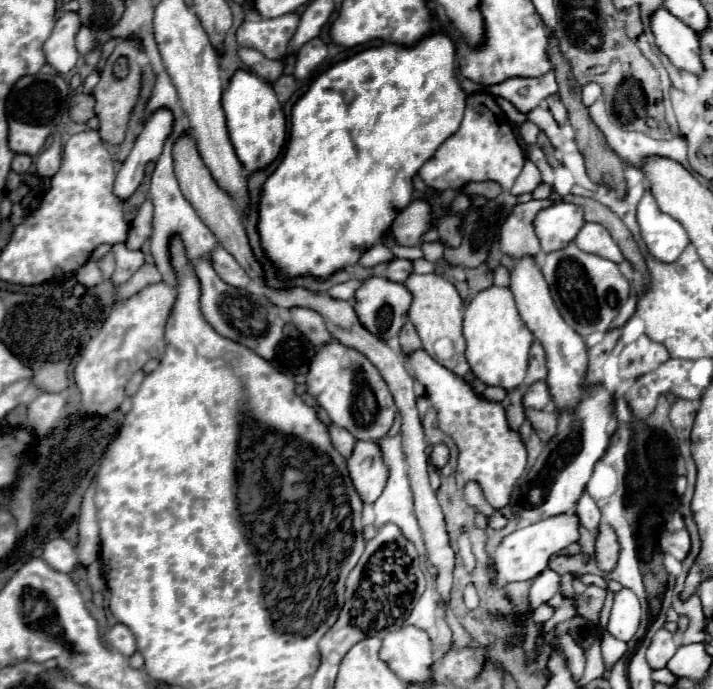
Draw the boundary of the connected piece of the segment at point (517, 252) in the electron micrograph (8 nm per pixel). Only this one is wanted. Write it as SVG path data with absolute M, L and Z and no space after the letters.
M530 200L526 204L516 204L508 218L502 224L502 240L500 248L504 254L508 254L514 260L520 260L524 256L542 256L540 242L534 234L534 218L542 208L548 208L554 204L552 200Z

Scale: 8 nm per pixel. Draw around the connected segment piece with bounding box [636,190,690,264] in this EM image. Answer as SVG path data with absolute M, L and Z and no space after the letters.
M646 190L638 202L636 220L650 256L658 262L676 262L690 242L688 234L682 230L682 224L658 210L658 202L650 190Z

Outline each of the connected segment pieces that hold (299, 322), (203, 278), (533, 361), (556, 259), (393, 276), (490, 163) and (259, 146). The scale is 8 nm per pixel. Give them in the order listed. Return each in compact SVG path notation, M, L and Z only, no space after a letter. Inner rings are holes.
M292 308L292 324L296 324L296 328L312 342L312 344L328 344L334 338L330 336L330 332L326 330L324 318L310 308Z
M208 260L194 264L194 272L196 272L200 286L202 286L202 298L200 298L202 314L212 324L212 328L222 336L232 338L234 342L248 346L264 360L272 360L276 344L282 338L282 328L286 324L280 318L280 308L274 306L272 302L268 302L266 296L252 298L252 294L248 290L228 286L224 280L220 280L220 276L214 272L214 268Z
M534 342L530 348L530 362L528 362L528 374L524 384L530 386L532 382L538 380L546 380L546 366L544 366L544 350L538 342Z
M570 242L562 250L546 254L540 268L544 280L550 286L550 294L554 298L556 308L580 336L610 330L612 320L616 318L620 306L628 300L630 294L630 284L620 274L618 264L596 254L582 252L574 242Z
M396 258L388 264L388 272L386 272L386 278L392 280L392 282L404 282L404 278L408 278L408 274L412 272L412 262L410 260L402 260L402 258Z
M476 92L470 94L466 100L466 110L460 128L440 144L436 154L420 168L418 174L428 186L436 190L460 188L472 180L494 180L504 190L510 190L522 166L524 154L512 134L506 114L500 110L500 106L490 94Z
M236 70L222 96L222 108L226 114L230 142L246 170L264 168L282 153L288 136L287 121L278 96L268 82L250 70Z

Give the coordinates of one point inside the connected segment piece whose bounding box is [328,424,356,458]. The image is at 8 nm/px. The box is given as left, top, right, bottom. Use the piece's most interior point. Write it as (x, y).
(343, 441)

